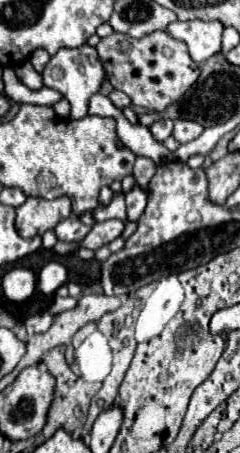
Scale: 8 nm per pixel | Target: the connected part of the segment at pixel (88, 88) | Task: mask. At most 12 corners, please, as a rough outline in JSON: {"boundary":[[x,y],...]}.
{"boundary":[[89,44],[61,48],[43,70],[43,84],[87,114],[105,68]]}

